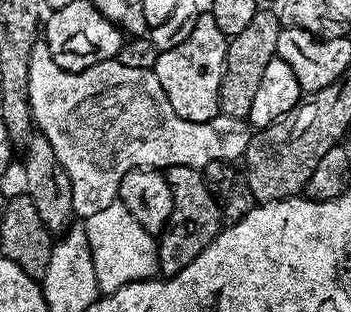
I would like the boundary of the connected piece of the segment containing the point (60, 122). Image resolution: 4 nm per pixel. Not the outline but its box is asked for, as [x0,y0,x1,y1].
[28,38,251,218]

